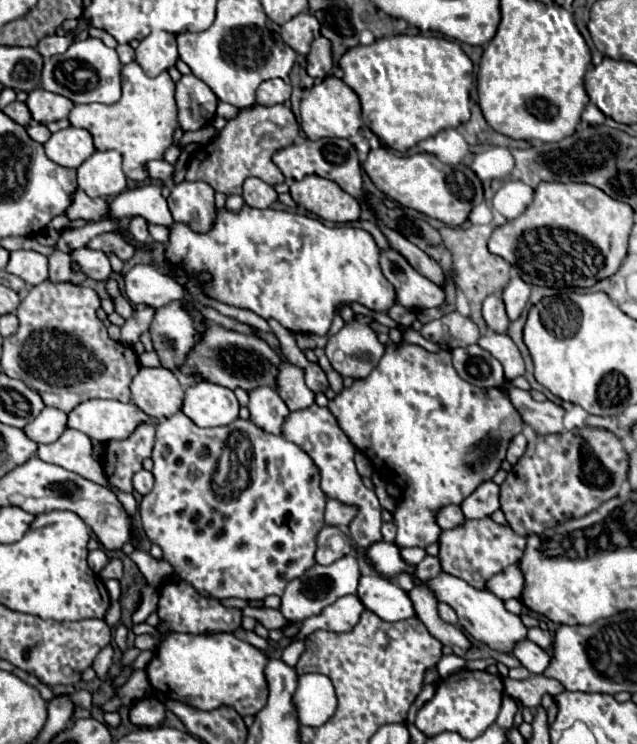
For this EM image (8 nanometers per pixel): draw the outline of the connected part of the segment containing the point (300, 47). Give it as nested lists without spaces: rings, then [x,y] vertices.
[[[298,14],[281,26],[282,40],[298,54],[308,54],[310,42],[320,35],[320,22],[312,14]]]

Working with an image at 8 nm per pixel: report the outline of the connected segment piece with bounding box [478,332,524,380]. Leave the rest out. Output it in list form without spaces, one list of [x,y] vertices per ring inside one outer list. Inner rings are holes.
[[[488,332],[486,336],[482,336],[478,340],[478,344],[484,350],[488,350],[494,358],[498,358],[498,362],[502,364],[504,374],[506,374],[508,380],[524,374],[524,360],[520,356],[520,350],[516,348],[516,344],[512,342],[512,338],[508,334]]]

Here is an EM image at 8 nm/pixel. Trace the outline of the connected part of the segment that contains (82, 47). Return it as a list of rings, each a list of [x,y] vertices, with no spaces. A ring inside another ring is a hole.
[[[86,38],[80,42],[72,42],[62,56],[52,56],[44,60],[42,88],[66,96],[74,104],[114,104],[120,100],[120,68],[122,64],[114,48],[108,48],[100,38]]]

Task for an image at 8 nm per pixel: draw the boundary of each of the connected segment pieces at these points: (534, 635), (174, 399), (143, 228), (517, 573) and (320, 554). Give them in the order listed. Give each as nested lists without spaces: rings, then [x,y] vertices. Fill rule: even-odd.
[[[528,628],[528,640],[532,640],[534,644],[538,644],[540,648],[548,650],[550,648],[550,632],[548,630],[540,630],[540,628]]]
[[[140,368],[130,384],[132,402],[148,416],[162,420],[182,408],[184,388],[166,368]]]
[[[132,216],[130,218],[130,224],[128,224],[128,228],[130,228],[130,234],[134,236],[134,240],[142,240],[142,244],[148,240],[148,220],[146,218],[142,218],[142,216]]]
[[[518,562],[510,564],[506,570],[502,570],[496,576],[492,576],[488,580],[488,590],[494,592],[500,600],[520,598],[522,590],[524,590],[524,574],[518,568]]]
[[[324,526],[316,536],[316,562],[332,564],[346,554],[350,554],[350,538],[336,526]]]

